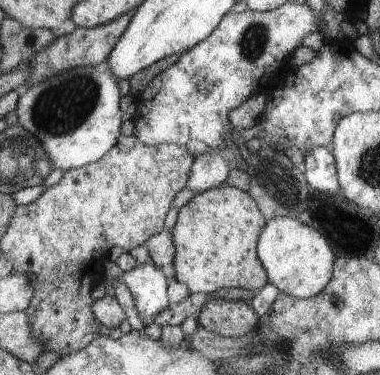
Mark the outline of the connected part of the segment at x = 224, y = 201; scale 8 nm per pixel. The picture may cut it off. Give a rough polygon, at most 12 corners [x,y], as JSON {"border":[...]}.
{"border":[[249,193],[196,194],[172,228],[191,293],[258,290],[268,219]]}

